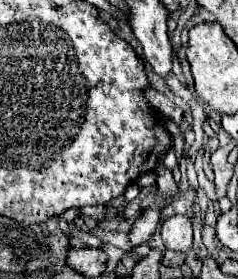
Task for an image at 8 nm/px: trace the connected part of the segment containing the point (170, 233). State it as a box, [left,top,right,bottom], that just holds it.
[162,214,192,252]

